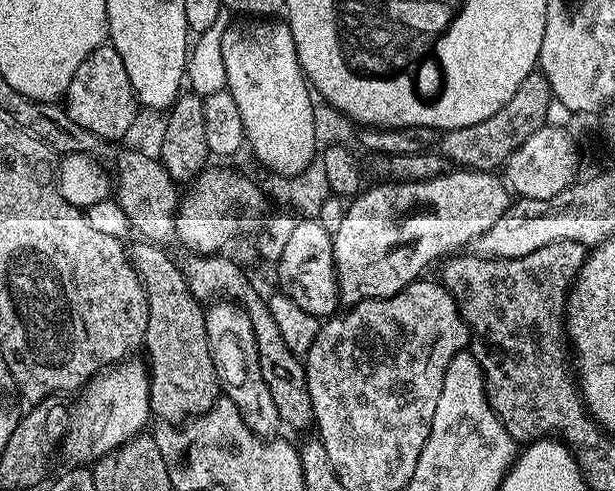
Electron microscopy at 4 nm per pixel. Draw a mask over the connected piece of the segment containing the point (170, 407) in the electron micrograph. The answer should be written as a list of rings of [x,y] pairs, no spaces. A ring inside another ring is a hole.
[[[139,240],[130,246],[132,266],[140,273],[144,291],[148,297],[148,323],[142,346],[148,349],[148,387],[150,388],[151,413],[160,417],[164,424],[179,424],[198,414],[205,414],[221,397],[220,381],[214,372],[214,360],[210,360],[210,344],[204,323],[205,307],[188,291],[184,271],[163,249],[163,245],[147,240]]]

